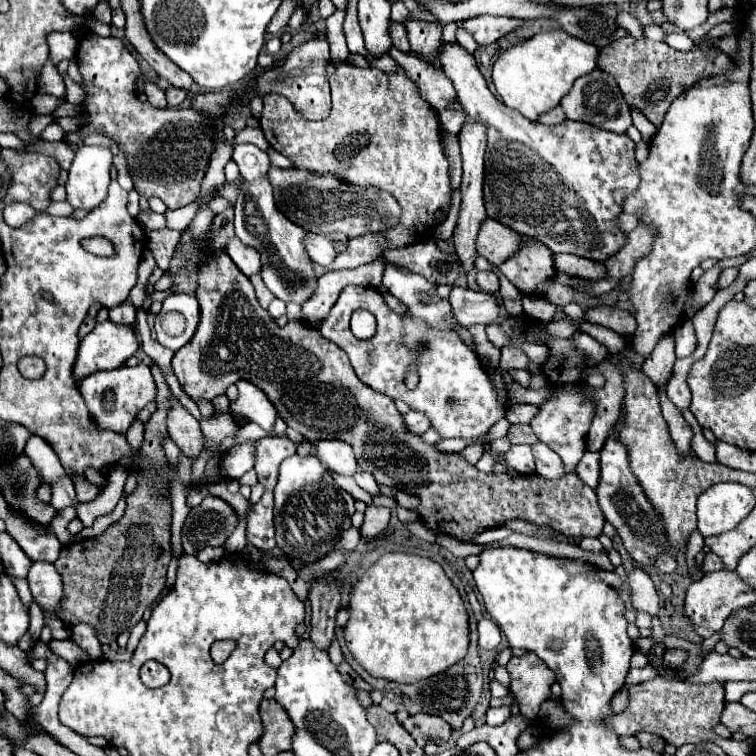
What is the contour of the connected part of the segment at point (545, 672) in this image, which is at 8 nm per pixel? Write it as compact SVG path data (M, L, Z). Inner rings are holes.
M534 652L514 656L506 668L512 678L510 692L518 702L520 714L526 720L534 720L540 704L550 696L550 686L556 680L554 672Z

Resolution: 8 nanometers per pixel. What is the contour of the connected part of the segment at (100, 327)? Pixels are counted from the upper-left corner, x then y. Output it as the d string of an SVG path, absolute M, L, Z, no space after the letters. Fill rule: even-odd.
M110 320L98 322L80 342L74 378L82 380L96 370L120 368L138 348L140 344L132 326L114 324Z

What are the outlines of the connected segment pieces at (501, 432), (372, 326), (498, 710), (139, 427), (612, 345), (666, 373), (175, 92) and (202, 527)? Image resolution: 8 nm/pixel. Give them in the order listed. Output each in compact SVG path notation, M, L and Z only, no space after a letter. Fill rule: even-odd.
M500 419L493 427L486 436L480 438L479 442L492 442L498 438L502 438L506 436L507 431L509 430L511 423L506 419Z
M356 310L352 314L352 334L360 340L370 340L376 334L376 318L368 310Z
M509 706L490 707L486 712L486 723L489 726L499 726L511 717Z
M136 419L126 432L126 439L133 450L139 450L144 441L145 425Z
M582 322L579 326L579 331L589 334L598 342L604 344L610 354L617 354L626 347L626 341L623 336L604 326Z
M666 336L666 340L658 342L658 348L654 348L654 352L650 354L650 360L642 364L642 370L646 376L650 376L650 380L656 386L666 386L668 378L672 376L674 362L676 362L674 336Z
M170 86L170 88L166 90L166 98L168 98L168 106L170 106L170 108L176 108L176 106L180 106L180 104L186 100L186 92Z
M206 496L200 506L192 508L184 528L182 546L186 554L194 554L204 546L224 546L226 538L238 526L236 510L218 496Z

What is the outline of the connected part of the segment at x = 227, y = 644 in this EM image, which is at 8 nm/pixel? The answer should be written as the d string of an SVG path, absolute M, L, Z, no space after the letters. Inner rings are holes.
M232 640L214 642L210 648L210 655L216 664L222 664L232 653L236 643Z

